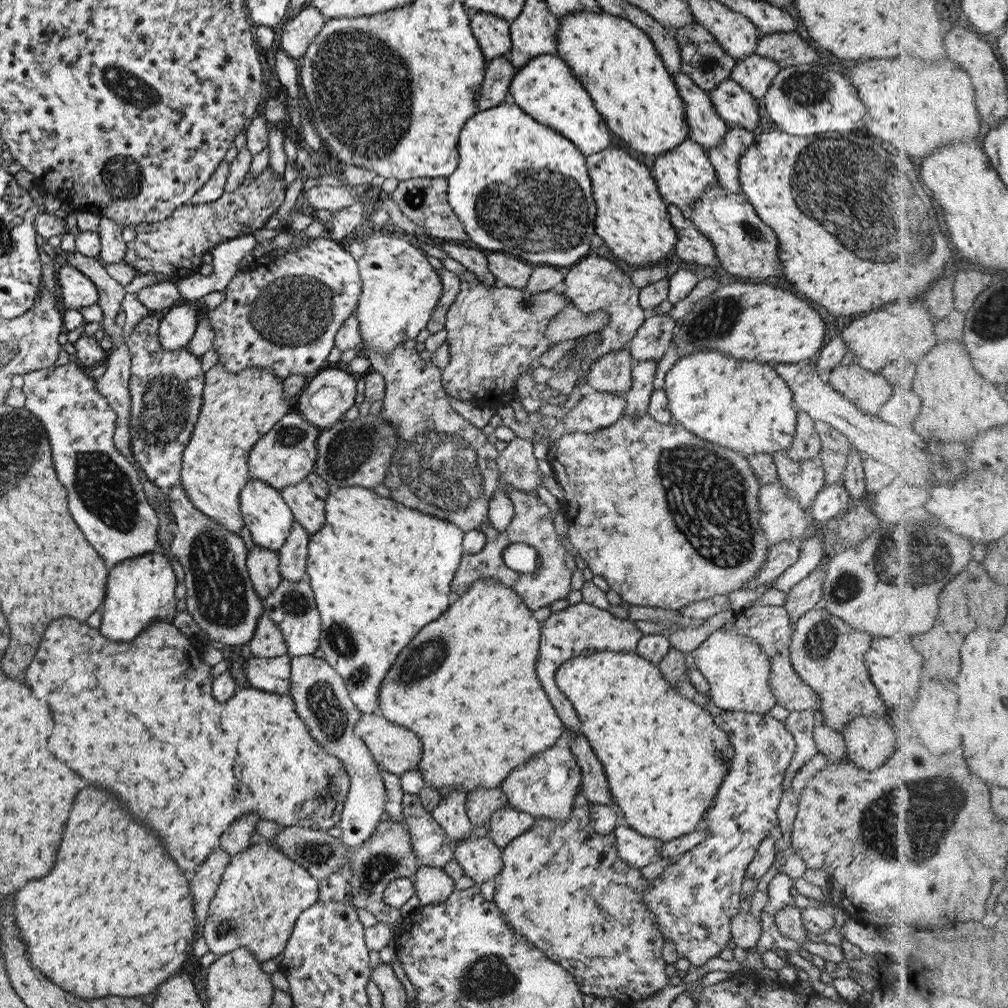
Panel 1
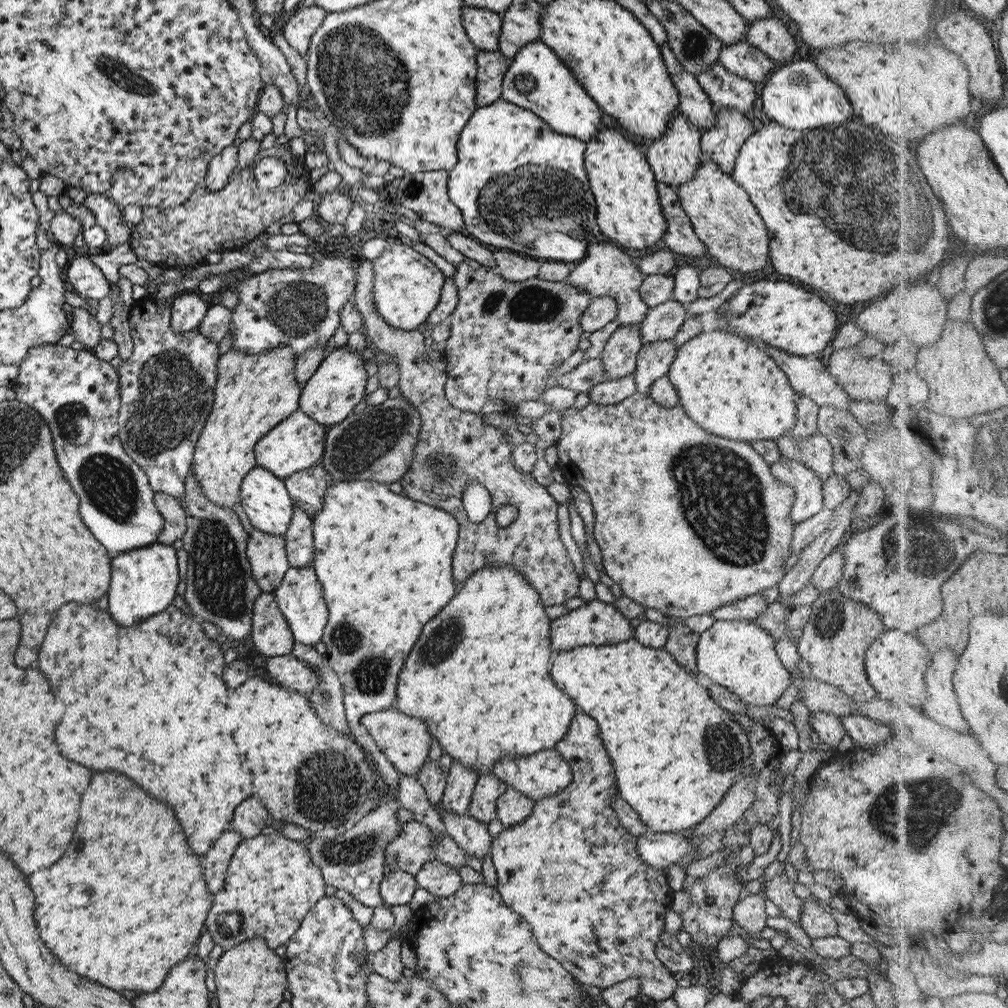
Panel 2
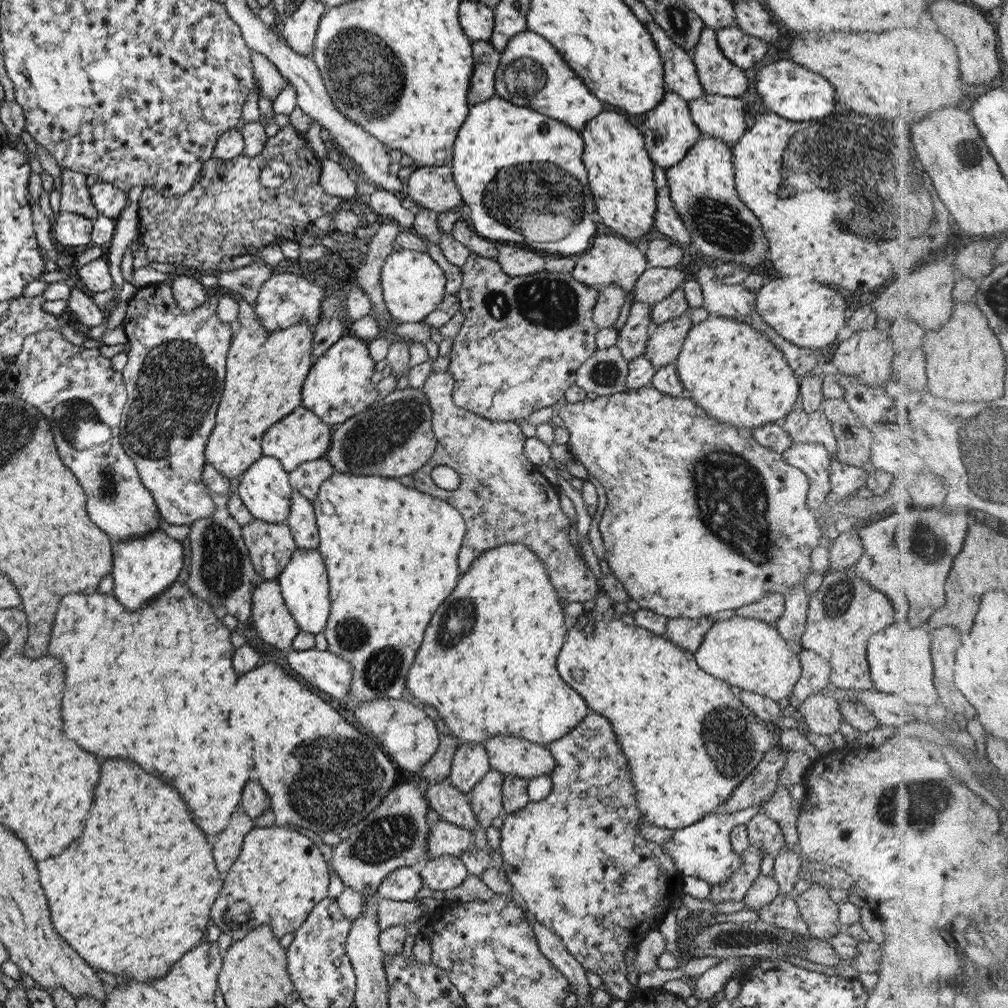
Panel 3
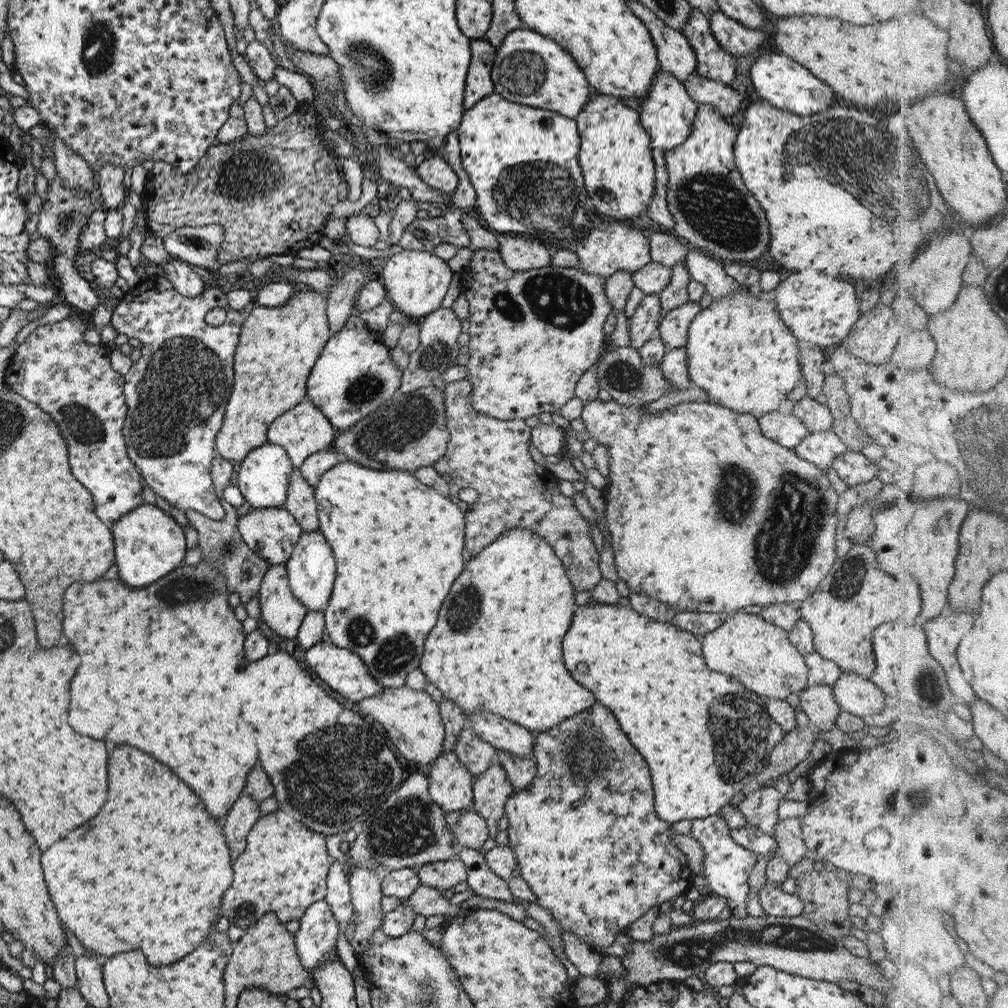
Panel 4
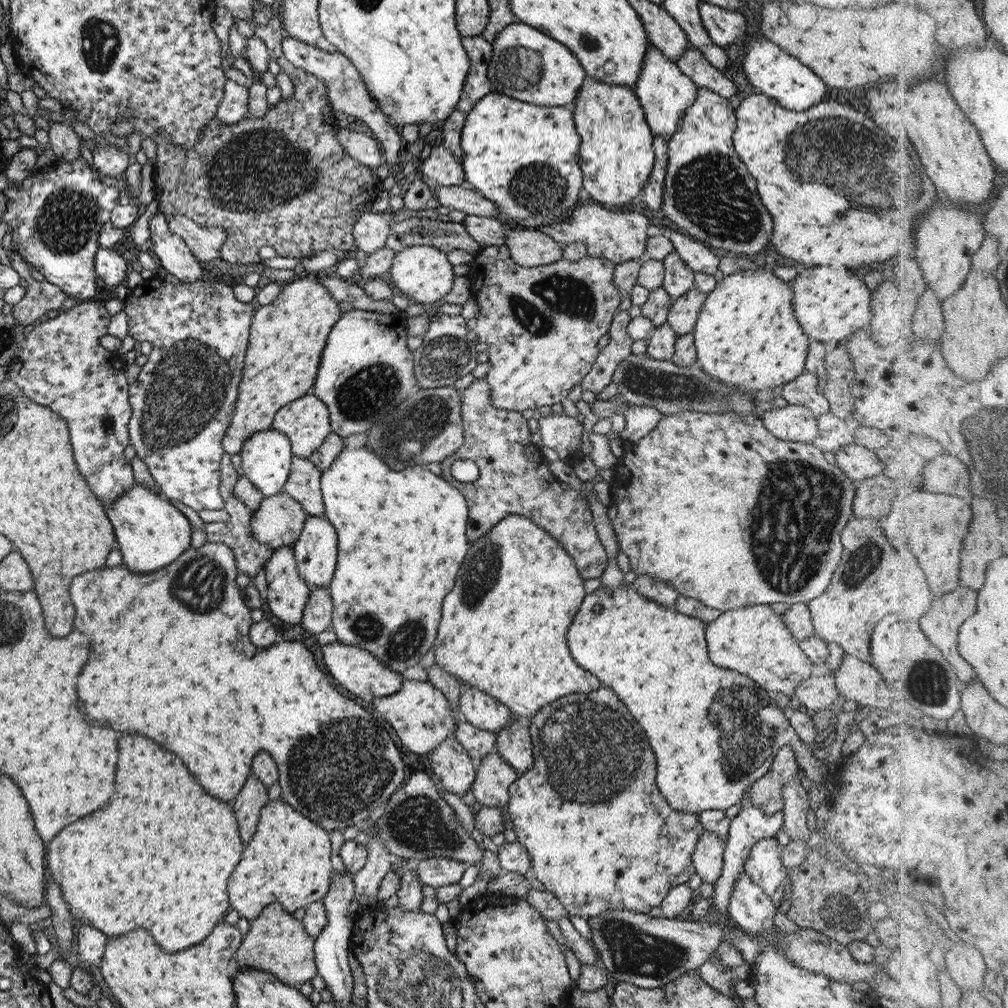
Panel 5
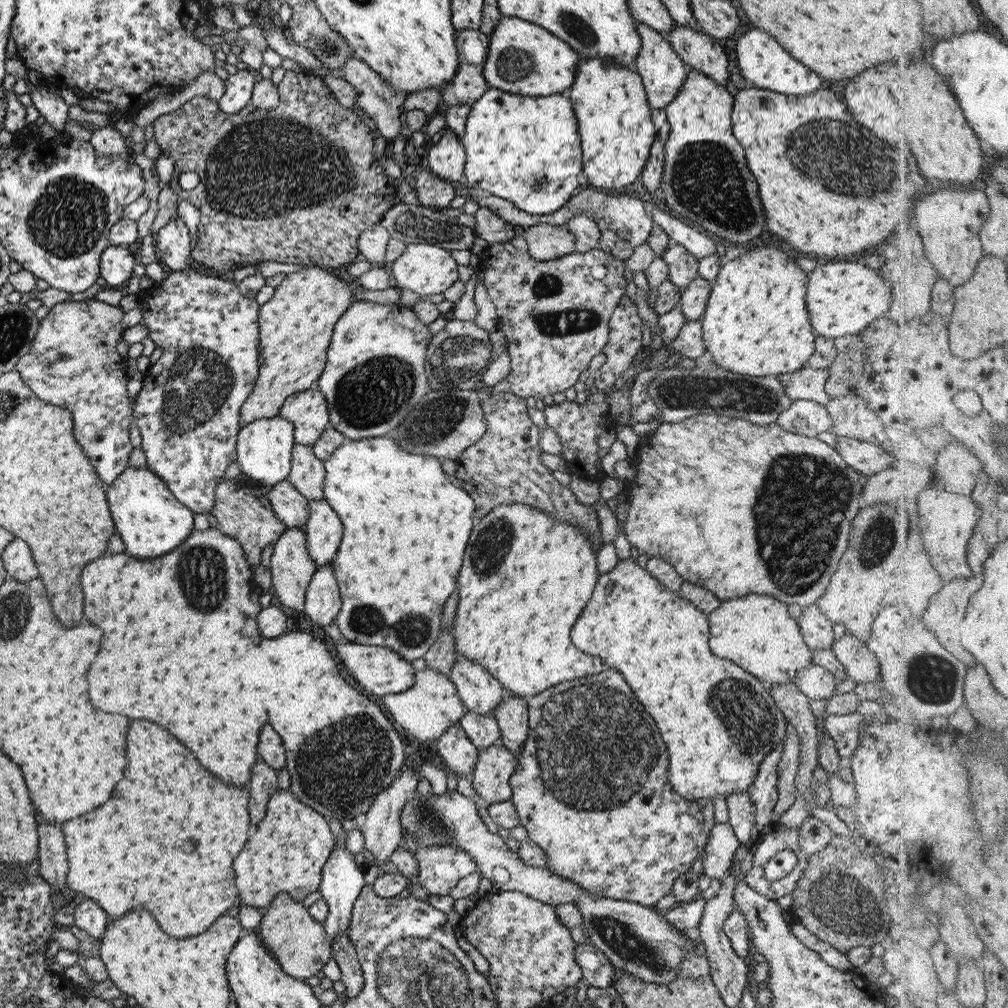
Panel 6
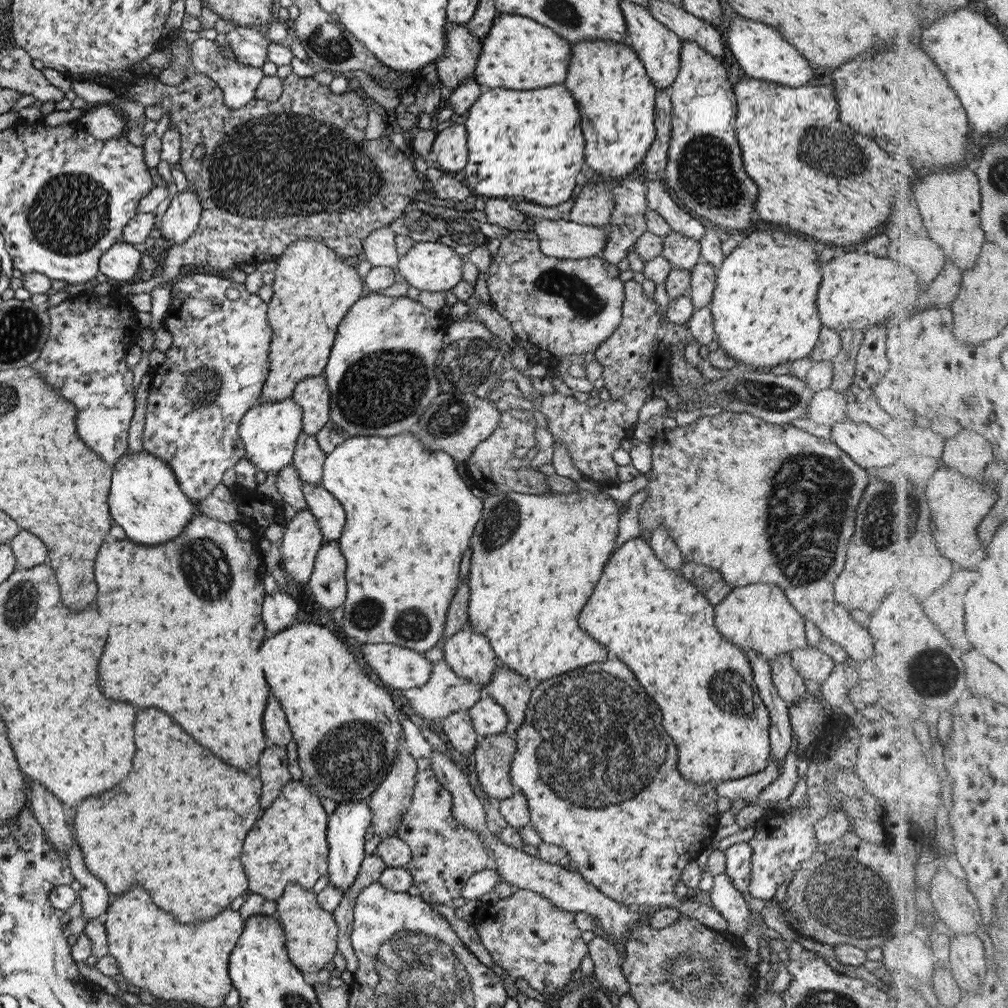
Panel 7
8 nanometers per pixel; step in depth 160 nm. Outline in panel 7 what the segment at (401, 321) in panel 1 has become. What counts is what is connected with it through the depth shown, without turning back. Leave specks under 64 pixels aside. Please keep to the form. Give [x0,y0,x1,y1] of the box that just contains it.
[397,241,461,292]

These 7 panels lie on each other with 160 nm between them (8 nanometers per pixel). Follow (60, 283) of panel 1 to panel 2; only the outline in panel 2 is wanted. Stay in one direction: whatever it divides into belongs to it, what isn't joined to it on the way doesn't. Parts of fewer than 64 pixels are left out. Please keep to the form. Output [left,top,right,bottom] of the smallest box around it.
[65,256,110,300]

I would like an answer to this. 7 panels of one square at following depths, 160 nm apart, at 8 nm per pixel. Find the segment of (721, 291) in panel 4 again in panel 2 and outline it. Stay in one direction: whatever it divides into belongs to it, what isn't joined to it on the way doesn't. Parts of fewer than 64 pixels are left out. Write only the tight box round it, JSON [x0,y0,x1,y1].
[761,344,849,410]

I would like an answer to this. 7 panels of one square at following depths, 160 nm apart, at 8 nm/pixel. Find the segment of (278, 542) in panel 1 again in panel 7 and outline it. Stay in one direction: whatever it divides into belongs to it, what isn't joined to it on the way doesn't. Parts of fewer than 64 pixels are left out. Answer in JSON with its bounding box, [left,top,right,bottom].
[238,397,302,473]

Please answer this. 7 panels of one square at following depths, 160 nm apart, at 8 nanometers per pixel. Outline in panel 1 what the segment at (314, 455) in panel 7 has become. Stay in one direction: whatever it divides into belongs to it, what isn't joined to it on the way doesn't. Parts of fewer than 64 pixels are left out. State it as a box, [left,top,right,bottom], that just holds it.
[278,520,309,581]

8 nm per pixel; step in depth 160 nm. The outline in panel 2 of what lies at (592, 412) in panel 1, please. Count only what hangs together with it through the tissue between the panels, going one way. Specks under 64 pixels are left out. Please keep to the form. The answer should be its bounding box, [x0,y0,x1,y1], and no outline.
[585,374,636,405]

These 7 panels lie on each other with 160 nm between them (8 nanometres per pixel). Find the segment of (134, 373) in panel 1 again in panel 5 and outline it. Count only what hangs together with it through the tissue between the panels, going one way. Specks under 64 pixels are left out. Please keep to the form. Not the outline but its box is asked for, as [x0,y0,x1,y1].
[123,275,256,511]

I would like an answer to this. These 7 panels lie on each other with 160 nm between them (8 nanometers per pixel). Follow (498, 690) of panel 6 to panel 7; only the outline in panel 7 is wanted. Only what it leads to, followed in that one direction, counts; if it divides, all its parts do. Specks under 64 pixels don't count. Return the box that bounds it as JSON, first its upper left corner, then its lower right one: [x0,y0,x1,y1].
[442,621,497,692]

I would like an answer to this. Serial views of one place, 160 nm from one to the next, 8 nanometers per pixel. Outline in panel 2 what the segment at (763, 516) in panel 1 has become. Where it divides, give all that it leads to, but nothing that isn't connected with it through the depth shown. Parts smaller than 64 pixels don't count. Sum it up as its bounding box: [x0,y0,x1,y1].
[769,456,823,524]

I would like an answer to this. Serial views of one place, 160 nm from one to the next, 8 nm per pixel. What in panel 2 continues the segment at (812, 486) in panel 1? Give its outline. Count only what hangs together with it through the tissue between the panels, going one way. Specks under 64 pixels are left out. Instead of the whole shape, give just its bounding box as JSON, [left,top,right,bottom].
[776,432,832,482]

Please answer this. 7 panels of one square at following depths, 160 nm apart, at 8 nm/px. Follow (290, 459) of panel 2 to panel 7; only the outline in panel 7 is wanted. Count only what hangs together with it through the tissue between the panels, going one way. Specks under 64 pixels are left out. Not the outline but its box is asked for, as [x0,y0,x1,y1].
[291,374,329,435]

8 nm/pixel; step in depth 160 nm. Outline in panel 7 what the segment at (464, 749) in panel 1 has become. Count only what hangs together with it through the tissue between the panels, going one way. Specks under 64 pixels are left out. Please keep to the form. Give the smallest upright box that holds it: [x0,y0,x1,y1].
[467,488,621,684]

